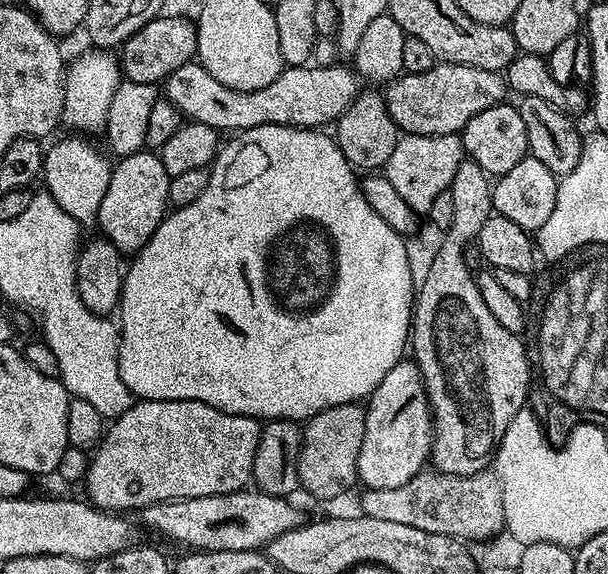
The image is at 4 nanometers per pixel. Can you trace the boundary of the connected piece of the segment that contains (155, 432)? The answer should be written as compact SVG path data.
M198 400L133 401L132 407L119 414L107 427L100 445L91 455L86 479L87 501L98 510L139 512L145 506L159 502L233 494L252 482L254 452L258 452L261 429L257 419L227 414Z

